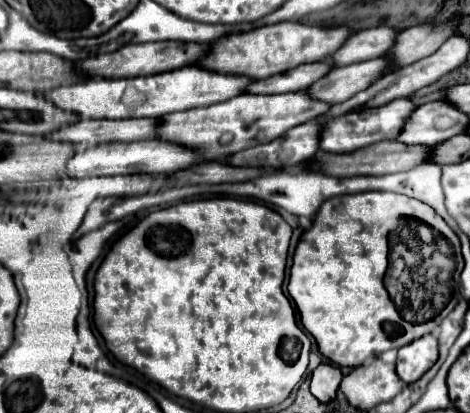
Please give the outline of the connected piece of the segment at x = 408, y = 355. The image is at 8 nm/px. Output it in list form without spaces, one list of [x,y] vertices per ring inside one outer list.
[[[427,334],[403,348],[399,348],[399,358],[397,358],[397,376],[405,382],[411,384],[419,380],[435,362],[437,362],[437,338]]]

